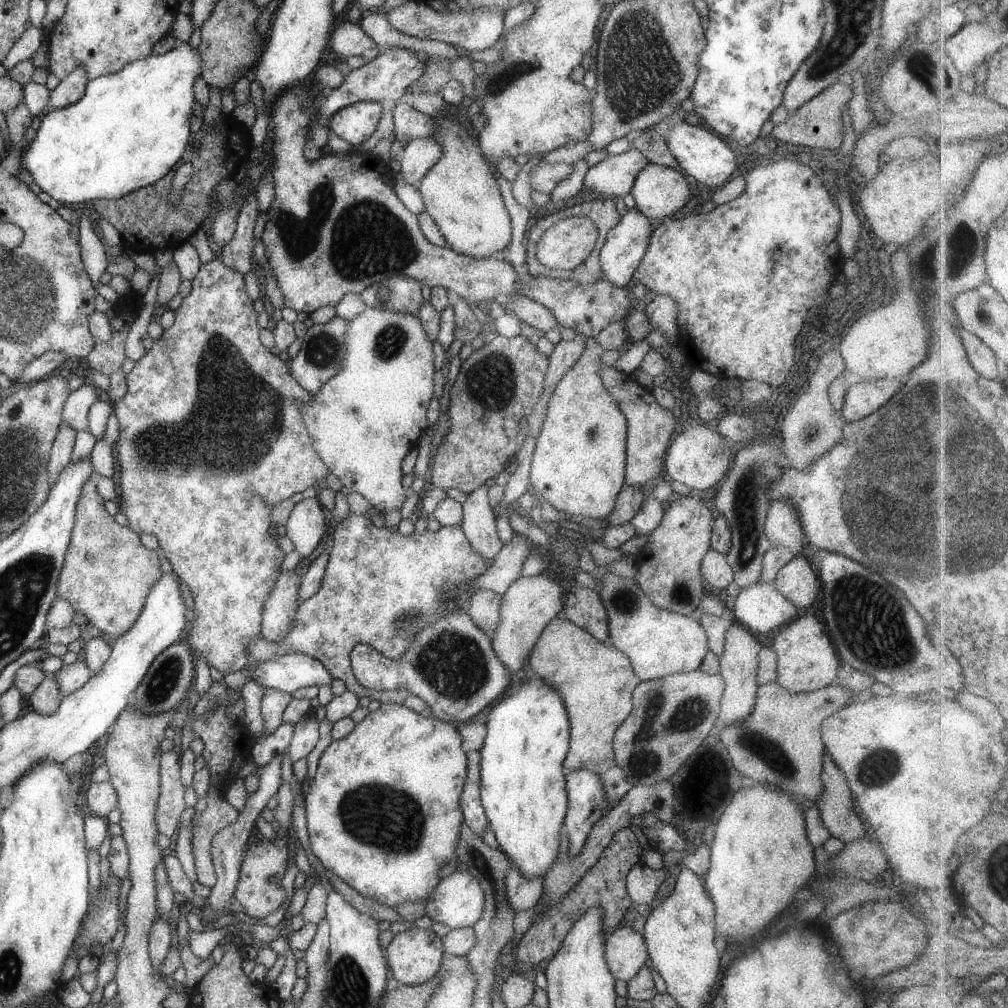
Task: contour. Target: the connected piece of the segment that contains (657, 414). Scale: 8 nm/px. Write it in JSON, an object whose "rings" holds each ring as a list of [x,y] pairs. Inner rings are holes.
{"rings":[[[602,366],[599,376],[605,390],[614,398],[627,421],[624,484],[628,487],[643,486],[647,480],[660,475],[664,454],[671,440],[671,433],[675,430],[674,424],[678,421],[670,410],[657,404],[651,390],[641,386],[629,375],[619,374],[613,367]]]}

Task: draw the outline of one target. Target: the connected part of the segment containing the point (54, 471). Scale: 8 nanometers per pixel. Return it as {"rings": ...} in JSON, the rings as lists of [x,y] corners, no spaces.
{"rings":[[[61,423],[52,442],[49,460],[46,464],[48,483],[50,486],[55,482],[60,470],[70,461],[76,430]]]}

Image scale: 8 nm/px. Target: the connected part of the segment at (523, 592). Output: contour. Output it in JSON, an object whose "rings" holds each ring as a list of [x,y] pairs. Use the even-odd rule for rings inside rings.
{"rings":[[[539,573],[528,577],[517,577],[507,587],[507,590],[500,595],[499,620],[494,632],[491,633],[490,645],[495,656],[499,659],[499,662],[504,664],[510,673],[517,672],[517,670],[523,666],[527,654],[529,654],[529,651],[534,647],[545,625],[553,617],[560,616],[564,594],[565,592],[561,591],[557,581],[545,574]]]}

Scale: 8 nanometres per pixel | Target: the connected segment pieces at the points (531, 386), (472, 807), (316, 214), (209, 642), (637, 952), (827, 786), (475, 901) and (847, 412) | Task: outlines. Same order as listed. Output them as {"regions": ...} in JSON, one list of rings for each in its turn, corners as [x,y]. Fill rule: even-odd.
{"regions":[[[[496,334],[489,343],[474,350],[463,360],[448,392],[451,430],[434,453],[429,454],[429,480],[433,487],[444,491],[458,488],[468,495],[507,466],[510,458],[517,455],[528,434],[526,418],[543,390],[547,369],[548,358],[522,335],[508,339]],[[483,417],[487,417],[485,422],[481,421]],[[507,417],[518,420],[518,433],[513,440],[506,437],[502,425]]],[[[479,751],[466,754],[466,775],[460,794],[460,807],[468,829],[481,836],[483,830],[488,829],[488,822],[479,798],[479,763]]],[[[301,81],[275,97],[269,112],[269,126],[273,131],[272,171],[269,174],[274,182],[274,197],[264,212],[267,220],[261,240],[267,254],[267,266],[281,291],[283,307],[289,307],[296,313],[305,312],[309,316],[319,307],[335,306],[344,294],[360,293],[365,287],[394,276],[408,276],[429,287],[443,287],[448,292],[455,292],[463,300],[475,304],[518,292],[519,296],[546,306],[557,325],[594,339],[604,326],[629,314],[632,304],[625,287],[615,286],[605,278],[591,284],[579,284],[549,277],[531,278],[524,272],[519,272],[517,276],[517,271],[509,263],[496,256],[475,258],[456,253],[449,246],[431,244],[423,236],[416,215],[409,212],[397,198],[387,165],[372,151],[359,153],[351,150],[338,155],[323,150],[316,160],[308,160],[303,155],[303,148],[310,143],[307,110],[313,111],[312,102],[309,89],[303,87]]],[[[215,257],[209,262],[201,263],[197,274],[190,281],[189,294],[181,299],[180,305],[174,310],[172,326],[162,330],[161,336],[152,342],[151,348],[134,361],[133,368],[124,376],[126,393],[113,404],[113,414],[119,423],[116,440],[116,464],[120,474],[118,512],[126,516],[127,527],[136,535],[147,533],[155,536],[158,547],[163,550],[163,557],[170,562],[171,570],[189,587],[194,602],[192,612],[195,623],[188,624],[183,637],[190,646],[194,662],[199,656],[204,656],[209,667],[216,668],[225,675],[241,670],[249,664],[246,647],[260,636],[260,612],[280,573],[279,566],[285,555],[276,544],[278,531],[272,522],[271,507],[288,499],[292,494],[301,493],[308,486],[317,487],[316,483],[324,479],[329,472],[312,447],[312,440],[298,407],[309,403],[312,396],[290,375],[287,364],[263,347],[259,341],[257,313],[253,311],[252,300],[245,292],[243,275],[227,268]]],[[[629,926],[615,928],[604,938],[604,962],[609,972],[617,979],[627,982],[645,964],[648,954],[643,935],[637,933]]],[[[827,752],[822,756],[820,779],[822,791],[815,805],[830,836],[847,844],[869,835],[870,831],[863,829],[861,820],[853,810],[850,788],[844,776]]],[[[454,871],[441,879],[433,889],[431,896],[425,900],[424,914],[432,922],[441,922],[451,929],[472,927],[479,920],[483,910],[483,891],[478,880],[467,872]]],[[[901,379],[857,380],[848,386],[842,407],[842,420],[850,423],[877,410],[899,390]]]]}

